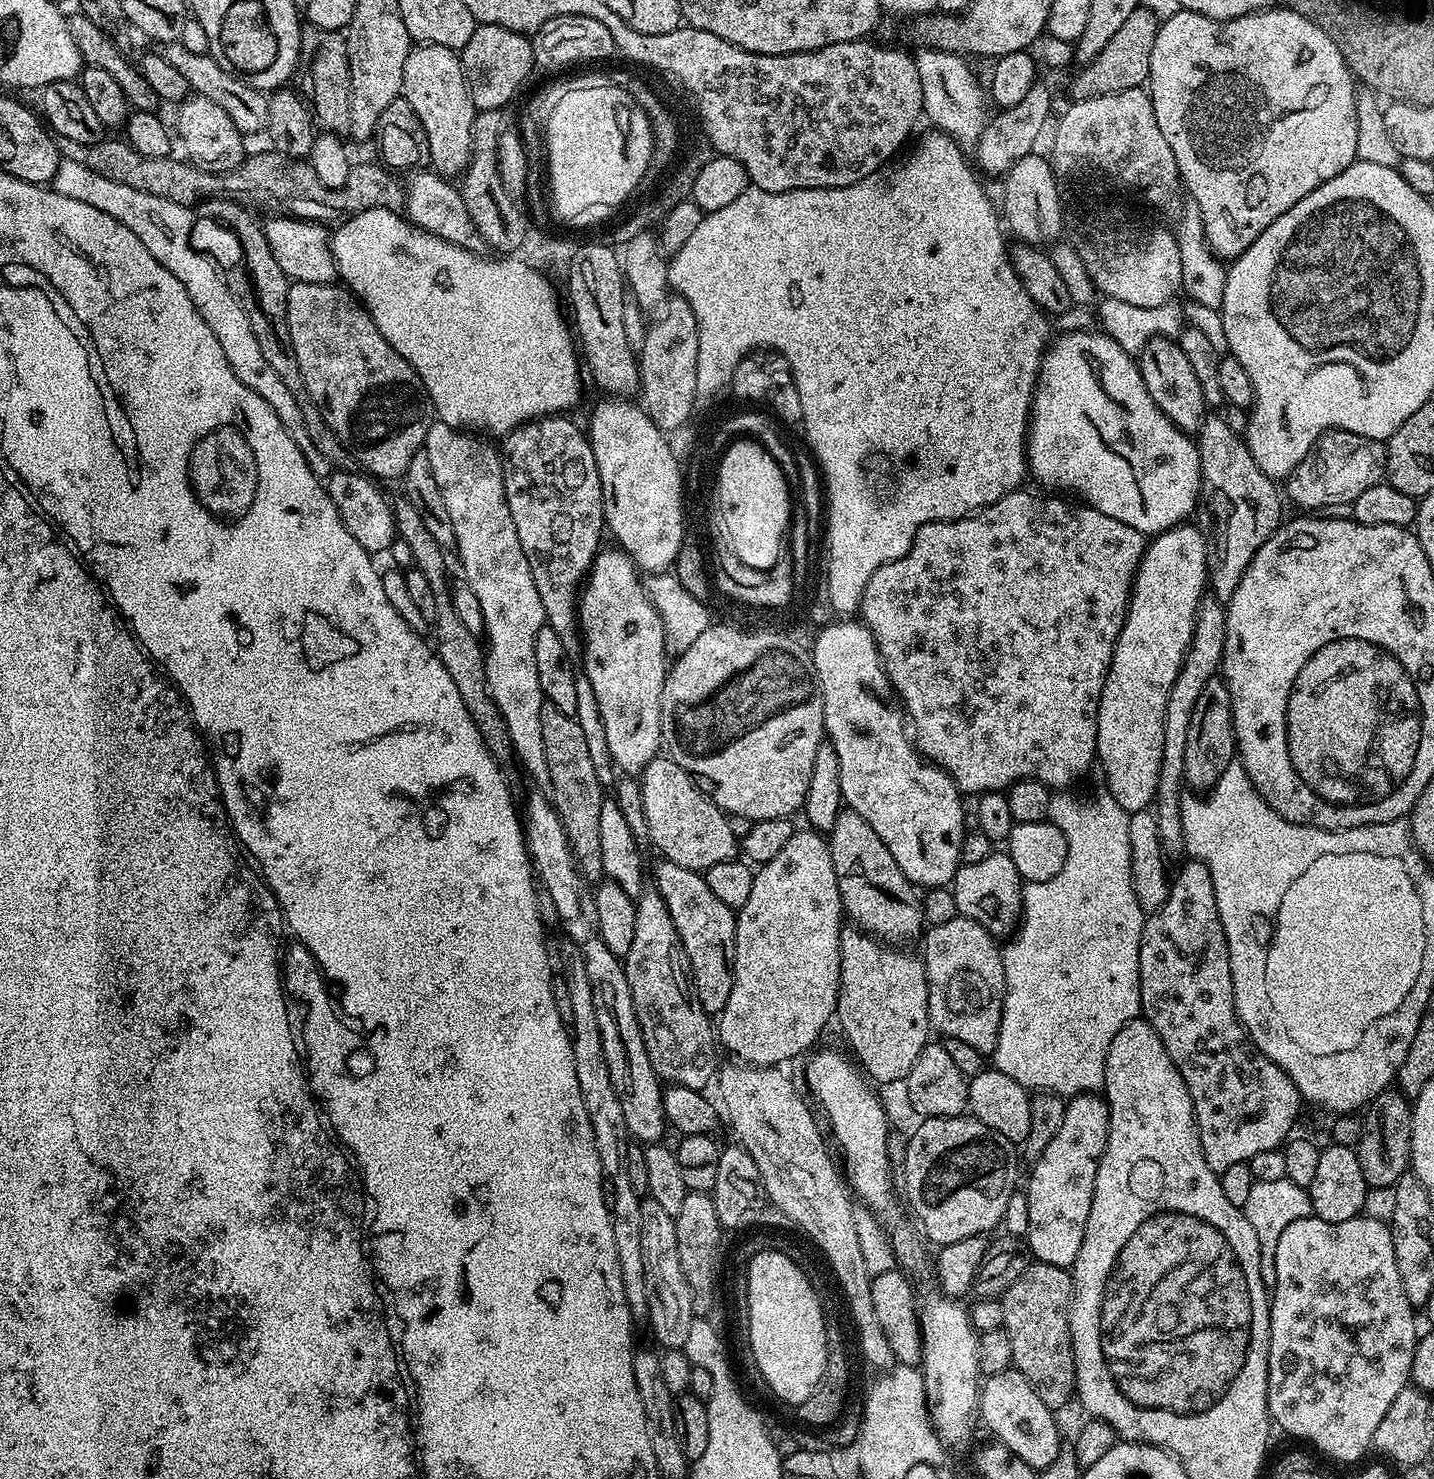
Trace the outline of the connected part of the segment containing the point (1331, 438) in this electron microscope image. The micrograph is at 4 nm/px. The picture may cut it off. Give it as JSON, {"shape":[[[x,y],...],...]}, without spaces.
{"shape":[[[1329,430],[1323,432],[1318,439],[1316,439],[1316,444],[1312,448],[1311,452],[1306,454],[1306,458],[1302,458],[1300,465],[1292,471],[1292,475],[1287,477],[1286,484],[1288,484],[1288,492],[1286,488],[1286,496],[1293,500],[1300,508],[1308,508],[1304,510],[1316,510],[1312,508],[1336,508],[1339,504],[1344,504],[1344,506],[1351,505],[1353,500],[1358,498],[1358,494],[1362,494],[1362,490],[1370,490],[1370,486],[1381,483],[1385,479],[1386,473],[1388,471],[1388,449],[1386,447],[1385,441],[1375,440],[1374,438],[1362,438],[1358,434],[1353,432],[1342,432],[1339,430]]]}

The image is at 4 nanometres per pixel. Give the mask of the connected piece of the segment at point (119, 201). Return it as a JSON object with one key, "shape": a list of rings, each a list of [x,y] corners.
{"shape":[[[61,159],[60,165],[52,172],[52,182],[50,187],[58,194],[66,198],[75,198],[77,202],[86,202],[86,206],[94,206],[110,218],[122,222],[122,226],[130,226],[134,234],[138,234],[142,246],[186,286],[186,294],[190,294],[190,302],[206,318],[206,326],[214,330],[214,338],[222,345],[222,354],[226,354],[226,362],[230,370],[254,394],[258,394],[278,414],[282,426],[292,435],[298,450],[308,460],[310,470],[315,476],[324,478],[333,471],[332,464],[321,459],[317,447],[309,437],[309,431],[303,422],[302,411],[298,410],[298,405],[294,402],[294,394],[286,390],[282,378],[270,370],[270,362],[262,355],[262,349],[258,347],[258,338],[254,338],[254,330],[250,330],[250,318],[246,318],[246,310],[236,300],[236,296],[228,288],[220,269],[212,263],[208,257],[201,252],[196,252],[190,242],[190,230],[192,229],[192,218],[194,215],[191,207],[179,204],[178,202],[166,202],[166,198],[157,198],[154,194],[146,194],[142,190],[133,190],[130,186],[122,186],[122,182],[110,182],[110,178],[102,178],[102,174],[94,174],[94,170],[89,170],[87,166],[82,166],[78,162],[70,162]]]}

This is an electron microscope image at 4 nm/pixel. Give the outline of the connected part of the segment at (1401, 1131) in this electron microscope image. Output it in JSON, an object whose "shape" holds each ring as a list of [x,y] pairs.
{"shape":[[[1399,1090],[1380,1092],[1367,1105],[1362,1119],[1362,1138],[1355,1147],[1358,1166],[1362,1166],[1362,1178],[1366,1178],[1372,1190],[1393,1187],[1412,1163],[1412,1104],[1409,1097]]]}

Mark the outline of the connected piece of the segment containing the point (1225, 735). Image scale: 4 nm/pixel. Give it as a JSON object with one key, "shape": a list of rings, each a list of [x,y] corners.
{"shape":[[[1223,679],[1206,682],[1198,702],[1194,705],[1194,718],[1190,718],[1190,731],[1186,737],[1186,770],[1184,783],[1189,789],[1211,790],[1222,778],[1226,766],[1237,759],[1236,735],[1232,725],[1232,699]]]}

